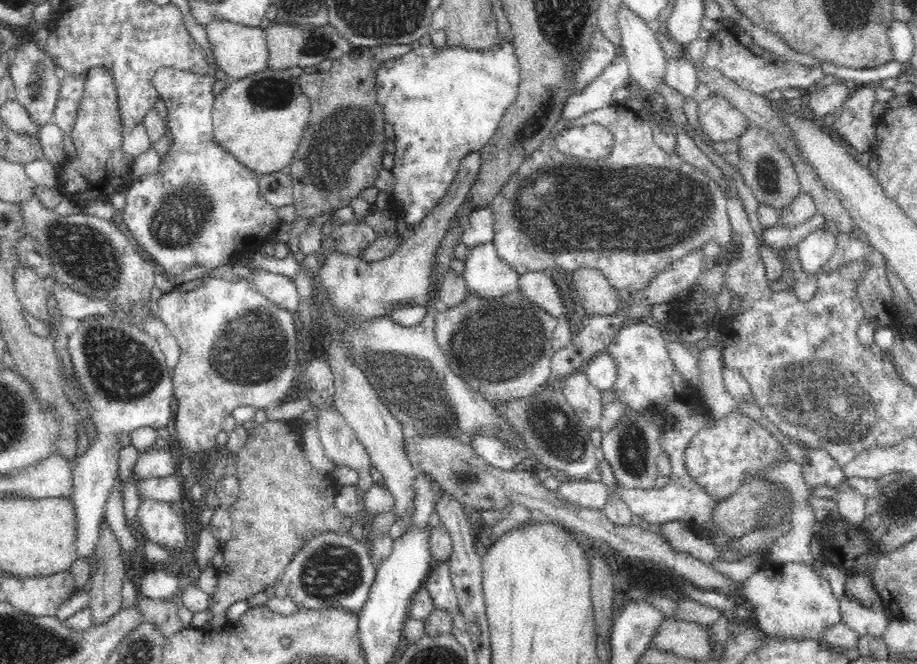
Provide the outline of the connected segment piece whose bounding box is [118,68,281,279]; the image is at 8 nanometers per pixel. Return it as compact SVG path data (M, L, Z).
M160 68L154 75L153 83L160 93L161 99L165 102L168 111L168 125L174 134L174 144L170 146L170 152L168 156L164 158L164 162L160 164L160 170L156 174L146 174L141 176L138 182L132 184L132 188L128 190L126 195L126 204L120 211L118 221L127 228L129 234L134 237L136 243L140 245L140 248L144 249L144 253L152 259L153 262L164 268L164 274L171 279L176 274L182 274L194 266L205 266L206 268L216 268L220 265L230 263L238 256L249 255L252 252L256 252L259 248L264 246L266 240L270 241L270 238L277 234L277 230L280 226L281 220L278 219L277 207L272 206L261 195L259 188L258 174L249 171L242 163L239 163L236 158L233 158L228 152L224 151L224 148L220 147L215 137L213 136L213 117L211 116L213 110L213 103L215 99L213 84L216 80L215 75L199 74L194 72L184 72L182 70L174 70L170 68Z

